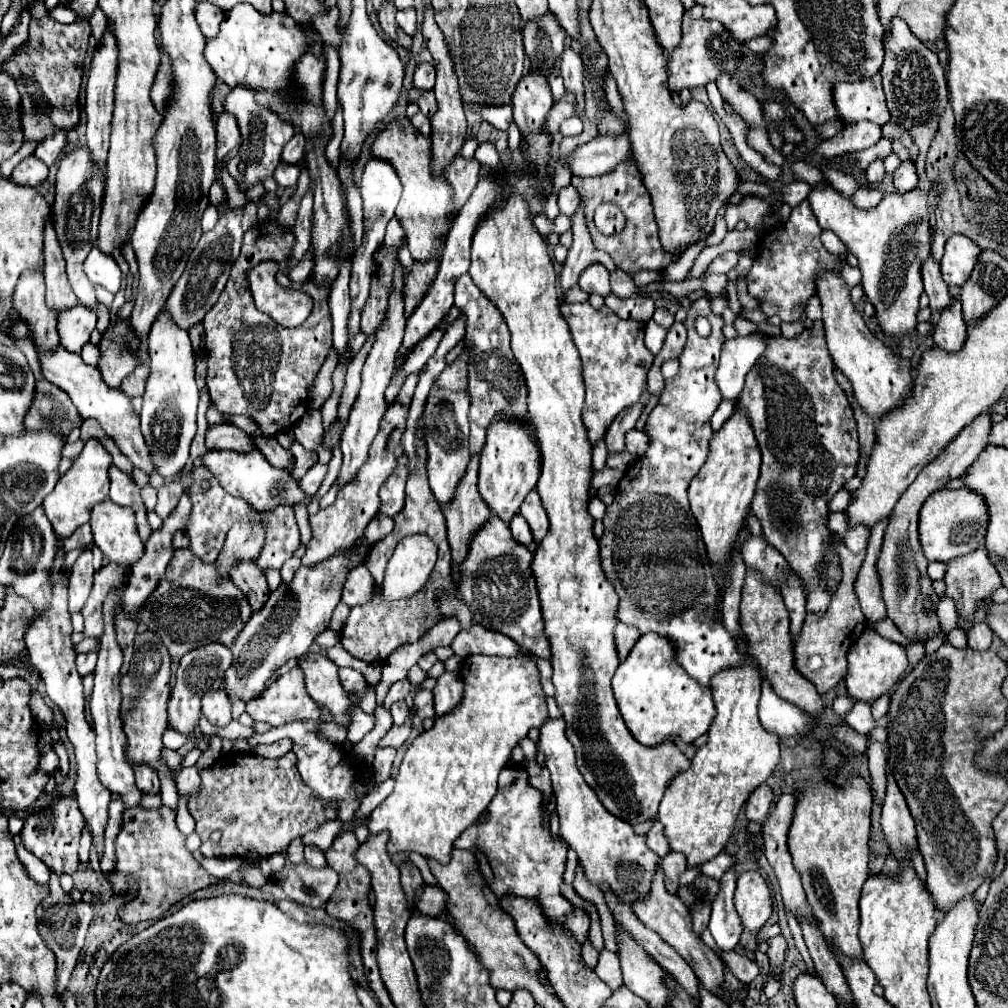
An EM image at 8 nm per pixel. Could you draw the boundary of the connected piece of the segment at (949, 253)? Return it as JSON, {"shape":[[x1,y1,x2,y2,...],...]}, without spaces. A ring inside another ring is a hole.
{"shape":[[952,235,946,241,944,257,940,261,942,279,948,285,962,285,970,277,980,251,982,249,966,235]]}

